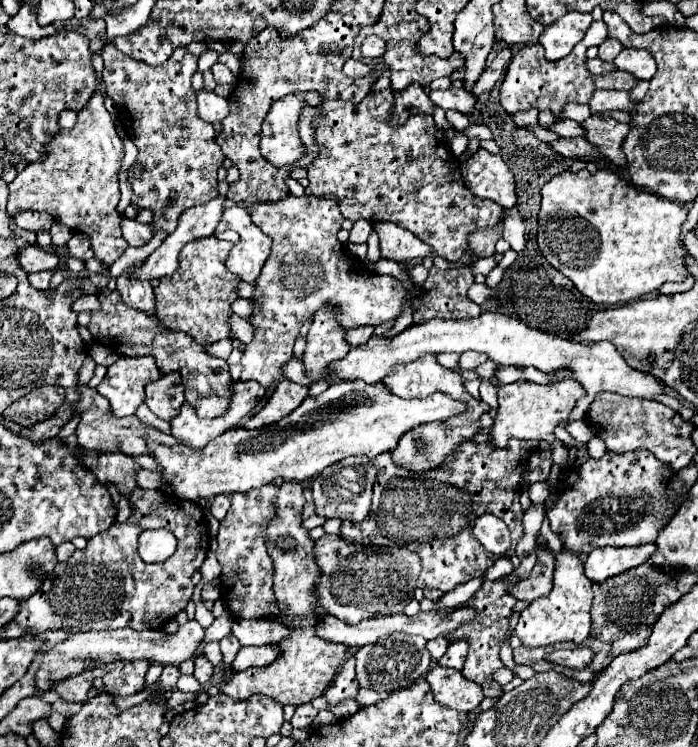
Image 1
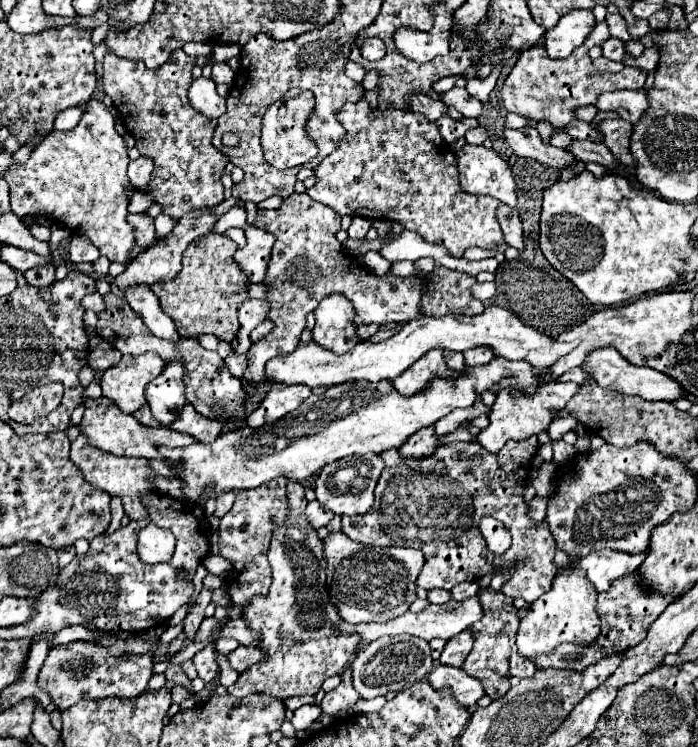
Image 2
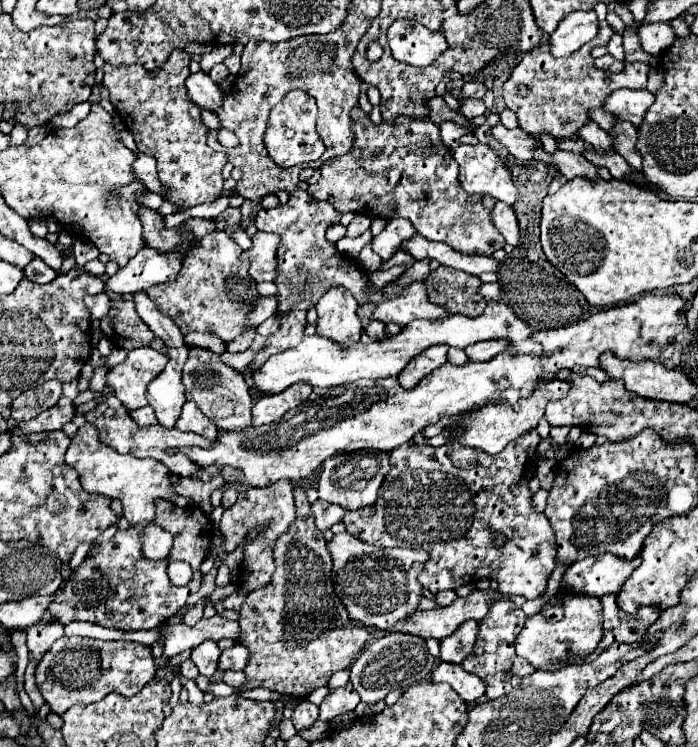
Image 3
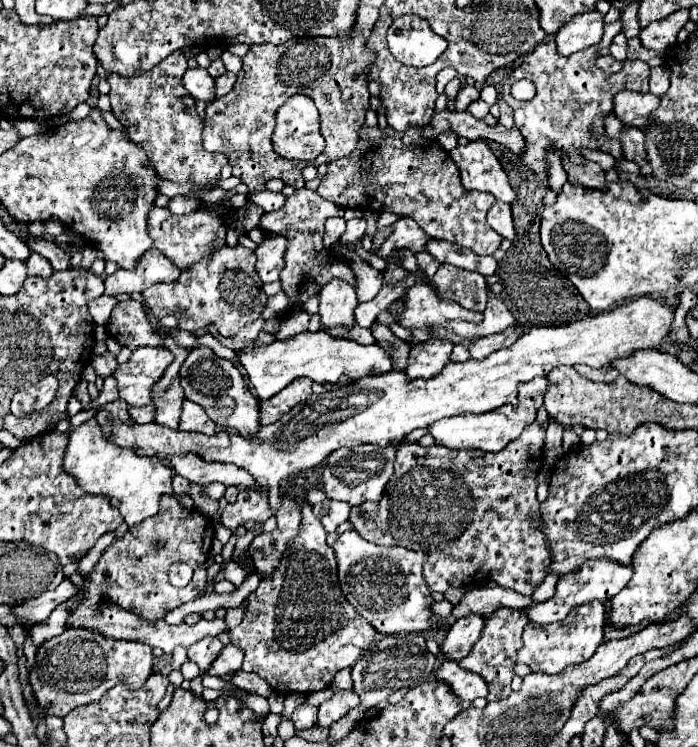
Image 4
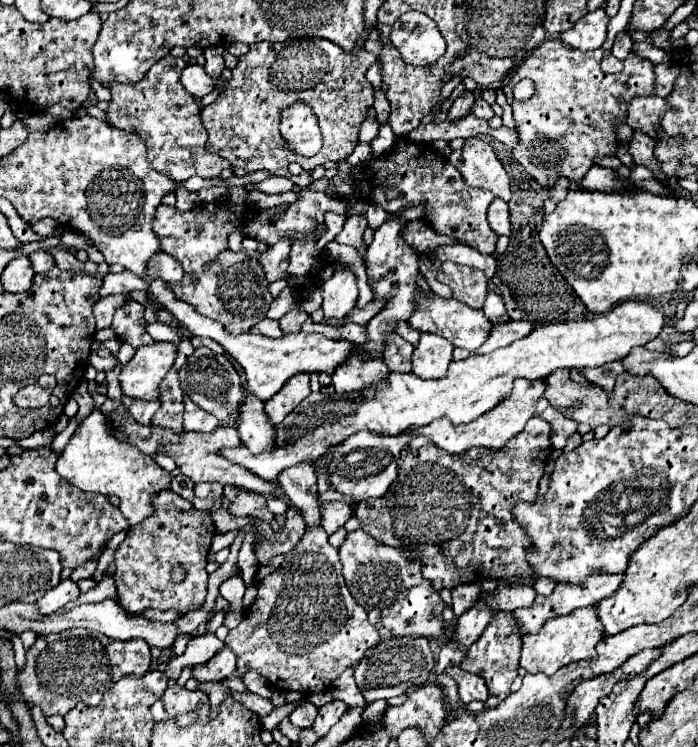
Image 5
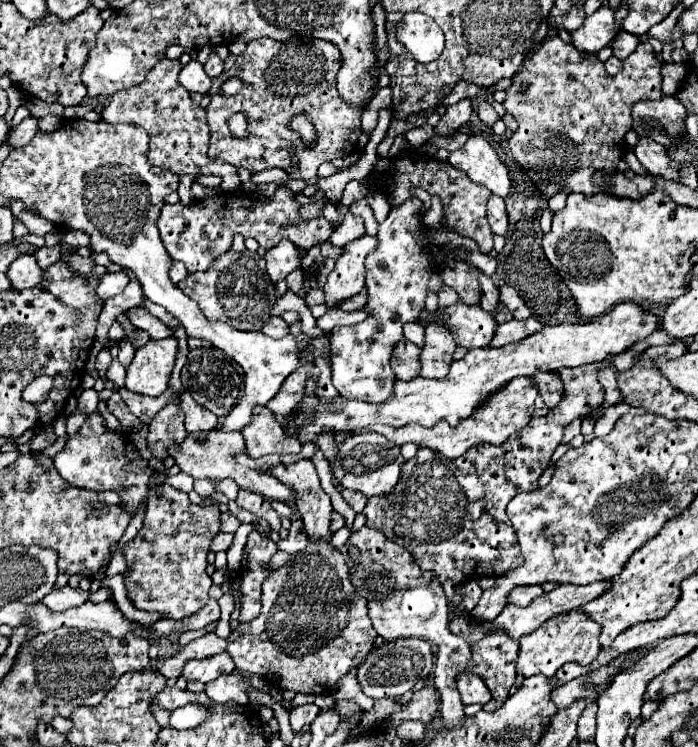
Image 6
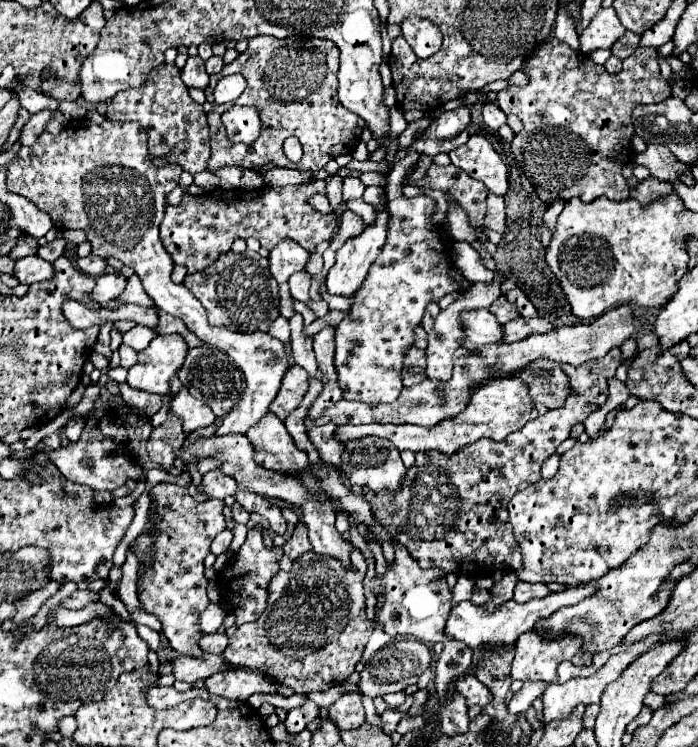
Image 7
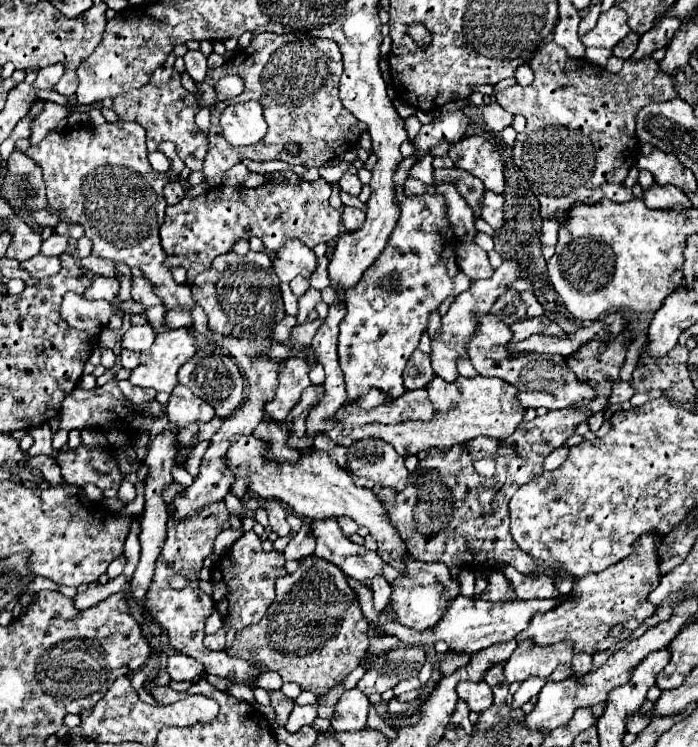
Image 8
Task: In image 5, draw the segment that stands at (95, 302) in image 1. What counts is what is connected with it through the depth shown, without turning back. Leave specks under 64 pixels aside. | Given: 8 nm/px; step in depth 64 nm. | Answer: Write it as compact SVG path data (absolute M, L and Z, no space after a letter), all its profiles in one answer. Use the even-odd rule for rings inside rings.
M108 296L108 298L100 298L96 304L94 304L94 318L96 318L96 328L102 330L102 328L110 328L112 324L112 314L116 308L124 306L128 298L126 296Z

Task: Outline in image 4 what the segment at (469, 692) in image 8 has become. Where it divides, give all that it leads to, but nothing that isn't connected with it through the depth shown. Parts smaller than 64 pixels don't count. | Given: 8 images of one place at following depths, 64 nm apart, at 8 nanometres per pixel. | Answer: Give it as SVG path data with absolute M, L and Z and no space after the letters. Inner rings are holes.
M442 662L442 666L436 670L436 678L446 682L452 692L466 704L470 704L474 698L486 698L488 688L484 680L464 668L460 668L456 662Z

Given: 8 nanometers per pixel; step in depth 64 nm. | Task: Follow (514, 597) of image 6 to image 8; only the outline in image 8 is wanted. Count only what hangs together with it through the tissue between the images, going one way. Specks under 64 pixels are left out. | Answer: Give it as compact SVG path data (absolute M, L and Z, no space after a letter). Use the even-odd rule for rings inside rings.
M506 566L506 576L514 584L514 594L516 594L518 600L558 596L558 590L554 586L554 580L548 580L548 576L528 578L528 576L516 572L512 566Z

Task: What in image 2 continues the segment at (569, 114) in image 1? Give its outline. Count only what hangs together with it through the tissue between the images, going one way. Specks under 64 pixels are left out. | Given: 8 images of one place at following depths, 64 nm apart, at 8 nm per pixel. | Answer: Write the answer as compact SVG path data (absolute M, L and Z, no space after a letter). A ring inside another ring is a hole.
M593 105L574 108L574 116L578 120L584 120L586 122L592 122L598 112L599 110Z

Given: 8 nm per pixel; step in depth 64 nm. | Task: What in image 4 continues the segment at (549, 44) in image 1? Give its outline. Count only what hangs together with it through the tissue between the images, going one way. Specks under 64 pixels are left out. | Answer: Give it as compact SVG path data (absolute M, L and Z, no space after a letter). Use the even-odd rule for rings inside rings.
M598 10L576 14L566 22L554 36L556 52L560 56L570 56L576 50L584 50L588 46L596 46L602 38L602 14Z

